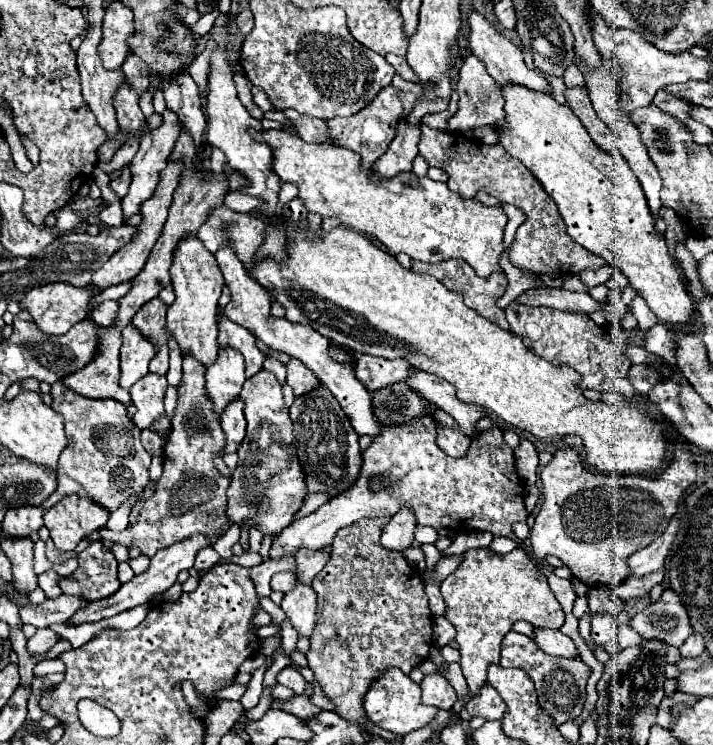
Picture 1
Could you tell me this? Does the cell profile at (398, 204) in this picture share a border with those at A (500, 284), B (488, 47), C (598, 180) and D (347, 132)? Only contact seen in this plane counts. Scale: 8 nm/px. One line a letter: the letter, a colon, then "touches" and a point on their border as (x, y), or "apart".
A: touches (460, 259)
B: apart
C: apart
D: touches (356, 153)

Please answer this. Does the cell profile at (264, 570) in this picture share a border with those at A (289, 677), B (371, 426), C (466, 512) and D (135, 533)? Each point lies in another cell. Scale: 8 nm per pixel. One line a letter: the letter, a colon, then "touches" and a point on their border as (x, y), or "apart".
A: apart
B: apart
C: touches (281, 557)
D: apart

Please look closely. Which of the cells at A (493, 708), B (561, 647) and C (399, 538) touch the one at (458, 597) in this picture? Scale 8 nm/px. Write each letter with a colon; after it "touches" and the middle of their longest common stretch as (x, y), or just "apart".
A: touches (479, 689)
B: touches (547, 628)
C: apart

